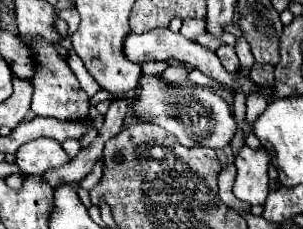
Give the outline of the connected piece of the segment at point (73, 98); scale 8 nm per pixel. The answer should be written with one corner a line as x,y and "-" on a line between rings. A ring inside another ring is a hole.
20,33
16,37
30,47
32,59
34,59
34,75
32,75
32,85
34,85
34,95
32,95
32,111
38,117
54,117
58,121
84,121
88,119
88,95
82,91
76,75
68,67
68,63
58,55
54,43
34,37
26,39

